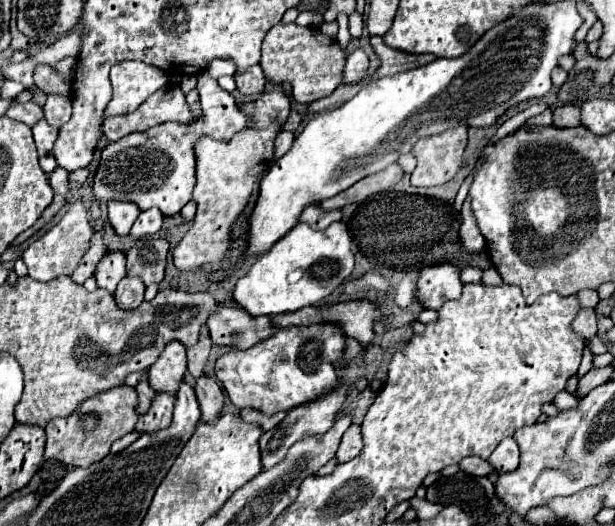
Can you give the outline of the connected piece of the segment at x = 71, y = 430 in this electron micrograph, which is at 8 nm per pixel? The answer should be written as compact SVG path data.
M119 386L111 388L109 392L101 392L99 396L87 400L81 404L79 410L75 410L67 418L55 418L45 426L47 432L47 444L45 444L45 454L43 458L55 458L63 462L67 468L89 468L95 462L101 462L109 450L111 444L125 434L135 430L135 424L139 420L137 414L137 404L139 396L133 386Z

